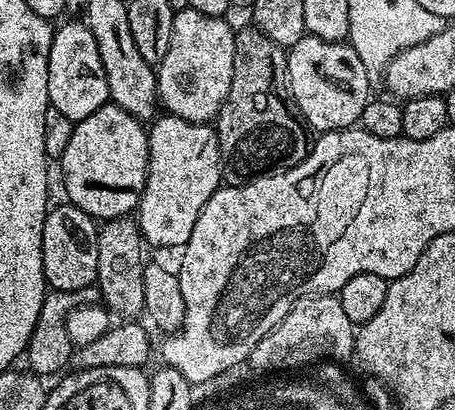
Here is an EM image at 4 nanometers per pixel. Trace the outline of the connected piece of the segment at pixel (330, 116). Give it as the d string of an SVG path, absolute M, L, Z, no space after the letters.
M307 34L295 46L289 47L286 76L293 105L311 131L351 129L372 101L372 75L364 68L364 60L356 56L349 41L329 42Z

